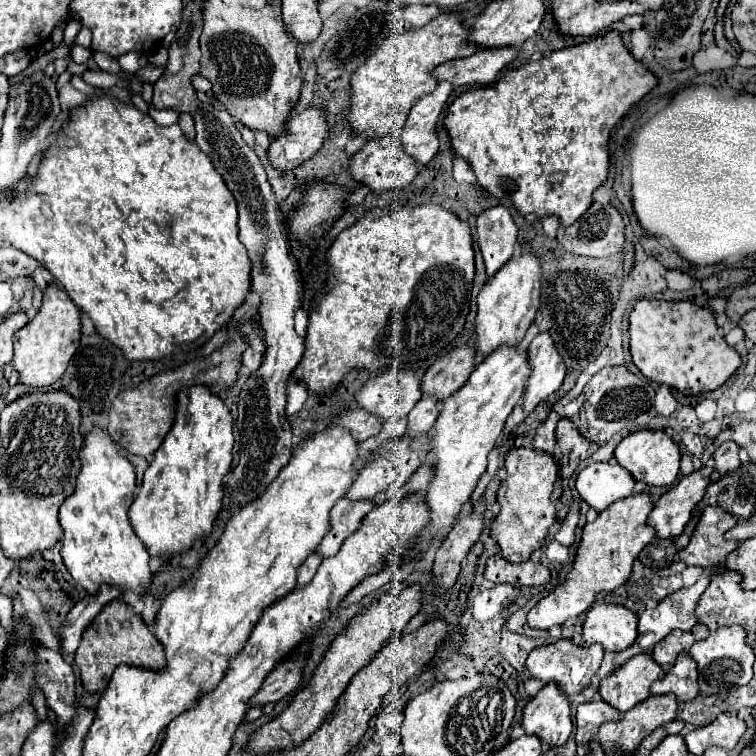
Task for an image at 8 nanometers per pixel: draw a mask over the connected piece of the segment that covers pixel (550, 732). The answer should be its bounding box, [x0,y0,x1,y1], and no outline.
[521,681,573,747]

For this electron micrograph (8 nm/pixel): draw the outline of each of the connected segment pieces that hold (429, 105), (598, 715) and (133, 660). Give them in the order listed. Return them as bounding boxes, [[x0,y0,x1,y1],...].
[[397,81,453,167],[575,701,619,743],[75,599,165,691]]

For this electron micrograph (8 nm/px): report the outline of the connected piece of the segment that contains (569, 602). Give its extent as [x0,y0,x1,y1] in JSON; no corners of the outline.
[527,493,655,629]

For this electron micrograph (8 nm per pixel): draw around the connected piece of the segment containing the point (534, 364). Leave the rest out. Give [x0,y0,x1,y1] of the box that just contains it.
[523,333,565,413]

